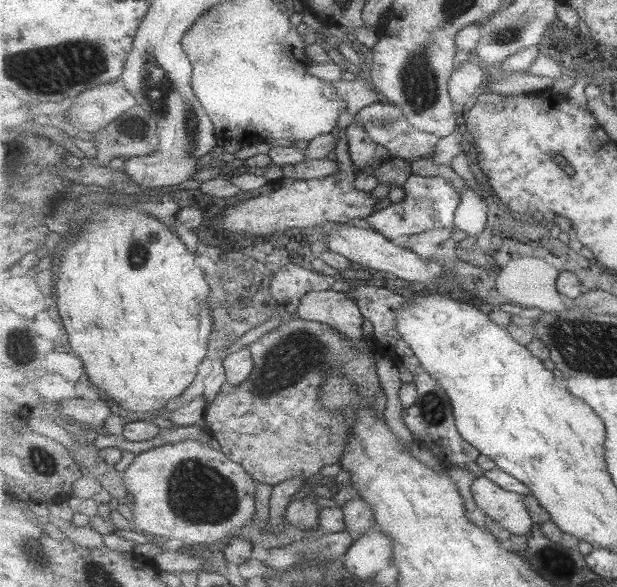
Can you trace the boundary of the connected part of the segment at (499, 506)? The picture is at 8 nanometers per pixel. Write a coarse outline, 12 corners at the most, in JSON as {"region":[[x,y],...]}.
{"region":[[484,475],[471,493],[486,516],[513,534],[529,534],[533,520],[524,495]]}

